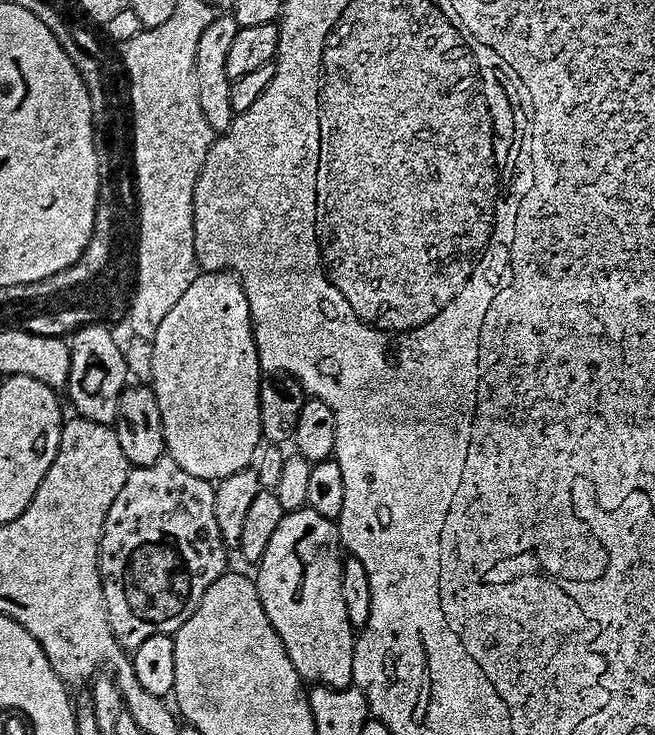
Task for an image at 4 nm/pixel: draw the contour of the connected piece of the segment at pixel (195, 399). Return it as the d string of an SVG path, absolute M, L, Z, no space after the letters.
M228 270L201 271L194 278L194 282L190 282L190 286L186 286L186 294L182 294L182 298L178 298L178 302L174 302L170 314L166 314L166 318L162 318L162 326L158 326L158 330L150 341L150 387L158 398L158 410L162 414L164 447L167 455L171 456L174 462L178 462L178 466L182 466L182 470L186 470L186 474L194 474L198 478L213 482L225 480L230 474L249 467L262 444L259 422L261 383L262 369L256 353L256 336L252 333L252 315L244 293L244 285L240 283L239 276Z

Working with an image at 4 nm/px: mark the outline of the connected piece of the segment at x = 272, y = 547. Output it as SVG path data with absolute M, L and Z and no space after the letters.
M305 506L293 512L285 512L282 522L278 522L278 527L274 529L274 535L270 537L270 543L266 545L266 550L262 554L260 561L258 561L257 568L260 569L254 572L254 583L260 595L262 606L266 610L266 618L270 618L278 638L282 642L282 646L286 646L286 654L290 658L290 662L294 662L301 680L312 686L323 686L337 690L343 690L352 684L352 650L354 647L354 629L350 618L347 617L346 605L342 600L344 566L340 552L342 553L342 545L337 521L330 518L322 518L322 514L318 514L314 509Z

